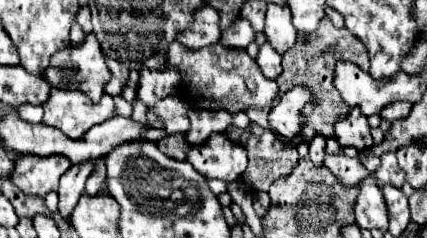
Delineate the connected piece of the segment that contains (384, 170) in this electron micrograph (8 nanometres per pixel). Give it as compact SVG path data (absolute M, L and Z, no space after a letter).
M384 153L380 159L382 159L382 165L374 173L378 185L382 187L382 185L390 183L394 187L402 187L404 181L406 181L406 175L404 175L404 171L400 171L400 165L396 163L396 155L394 153Z

